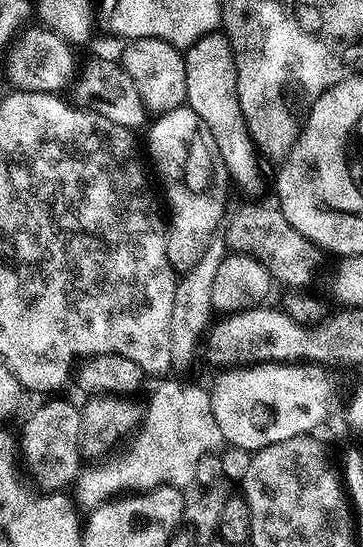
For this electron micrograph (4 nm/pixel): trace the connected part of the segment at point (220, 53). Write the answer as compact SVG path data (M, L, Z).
M212 33L198 39L193 46L186 48L183 55L185 67L186 106L197 113L197 117L207 127L207 132L215 142L215 153L220 163L227 170L228 180L235 183L247 194L255 194L263 187L263 175L259 172L261 156L251 139L237 101L237 77L235 76L235 58L227 43L227 36Z

